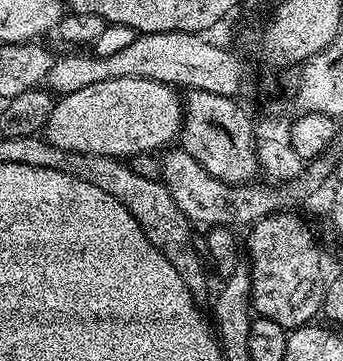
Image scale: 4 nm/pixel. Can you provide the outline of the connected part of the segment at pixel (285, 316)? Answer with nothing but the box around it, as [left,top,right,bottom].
[247,210,326,330]

